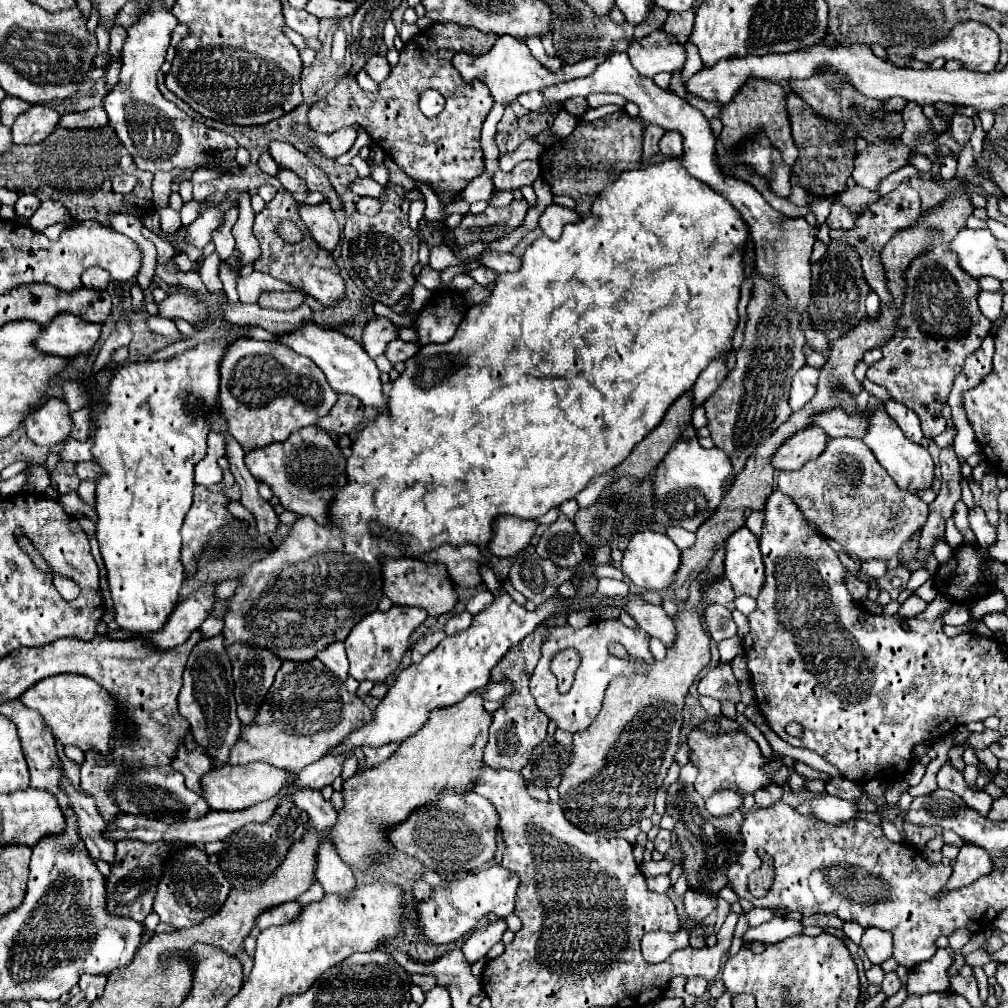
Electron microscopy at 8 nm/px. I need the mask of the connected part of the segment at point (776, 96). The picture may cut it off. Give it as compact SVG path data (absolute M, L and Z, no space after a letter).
M748 78L748 82L738 90L738 94L732 98L732 102L728 106L722 106L720 120L724 124L724 130L722 130L720 138L726 144L726 148L734 150L734 146L738 142L742 142L744 138L748 138L748 136L752 136L756 132L764 132L772 140L772 146L782 152L784 162L788 166L794 166L794 162L798 158L798 148L794 146L792 134L790 134L790 120L788 120L788 112L786 112L786 98L788 98L788 92L784 90L784 86L774 84L770 80Z

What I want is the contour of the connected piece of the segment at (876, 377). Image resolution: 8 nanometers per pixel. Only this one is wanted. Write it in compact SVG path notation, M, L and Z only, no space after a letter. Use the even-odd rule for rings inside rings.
M936 242L928 254L916 258L908 268L906 298L896 332L892 340L880 348L884 358L872 364L866 372L866 378L886 388L894 402L900 402L918 414L924 436L928 438L946 430L942 402L948 400L952 382L962 370L964 360L976 352L982 340L990 334L990 320L980 312L976 302L978 292L978 282L956 266L952 248ZM948 296L956 298L948 300Z

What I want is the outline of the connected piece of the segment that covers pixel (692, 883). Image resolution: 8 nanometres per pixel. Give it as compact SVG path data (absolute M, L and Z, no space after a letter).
M668 788L668 800L666 800L666 814L676 818L674 832L678 836L680 848L682 848L682 860L684 860L684 874L688 878L690 888L702 888L708 892L718 892L728 884L728 866L734 864L734 860L744 850L744 840L740 834L740 826L744 816L740 812L734 812L730 816L714 818L706 806L700 794L696 794L694 788Z

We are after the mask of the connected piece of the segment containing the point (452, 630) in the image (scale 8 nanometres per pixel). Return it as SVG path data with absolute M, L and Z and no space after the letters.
M468 612L456 614L456 616L452 616L452 618L446 622L444 632L446 632L446 636L454 636L454 634L466 630L466 628L470 626L470 622L472 622L472 614L468 614Z

